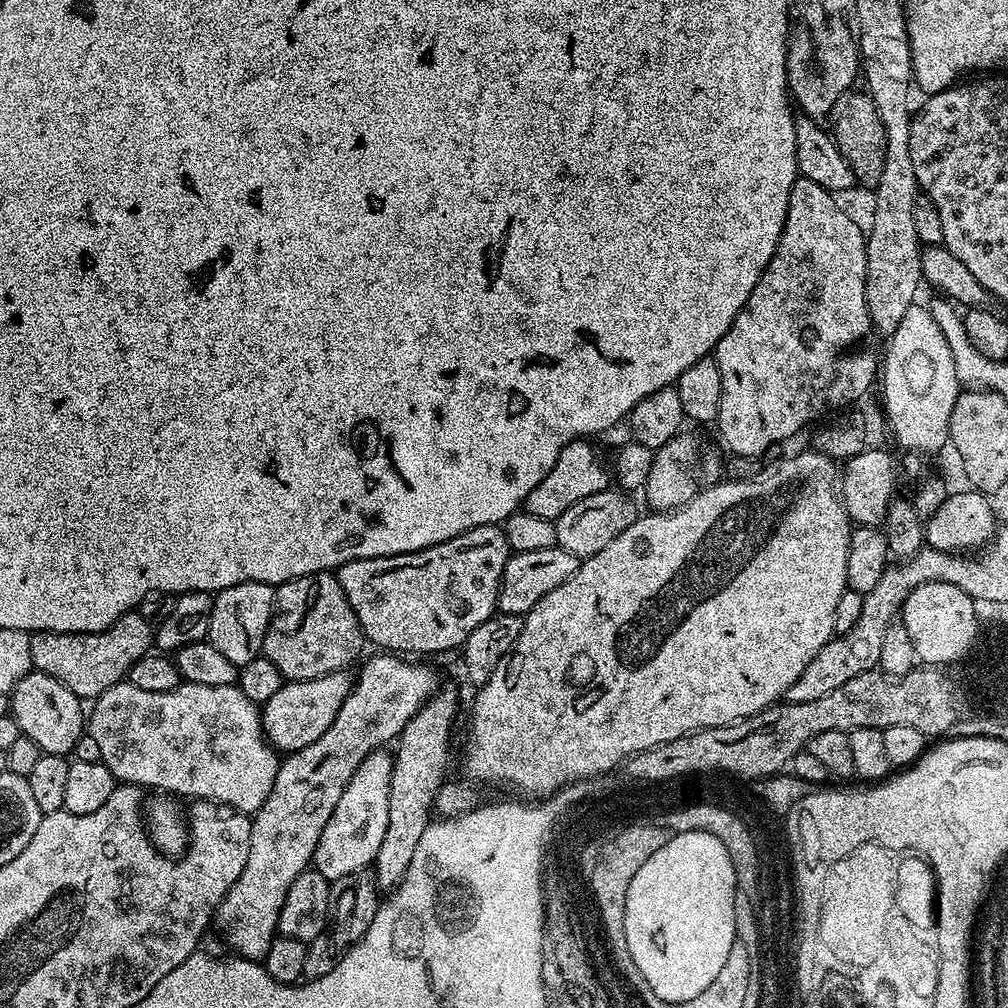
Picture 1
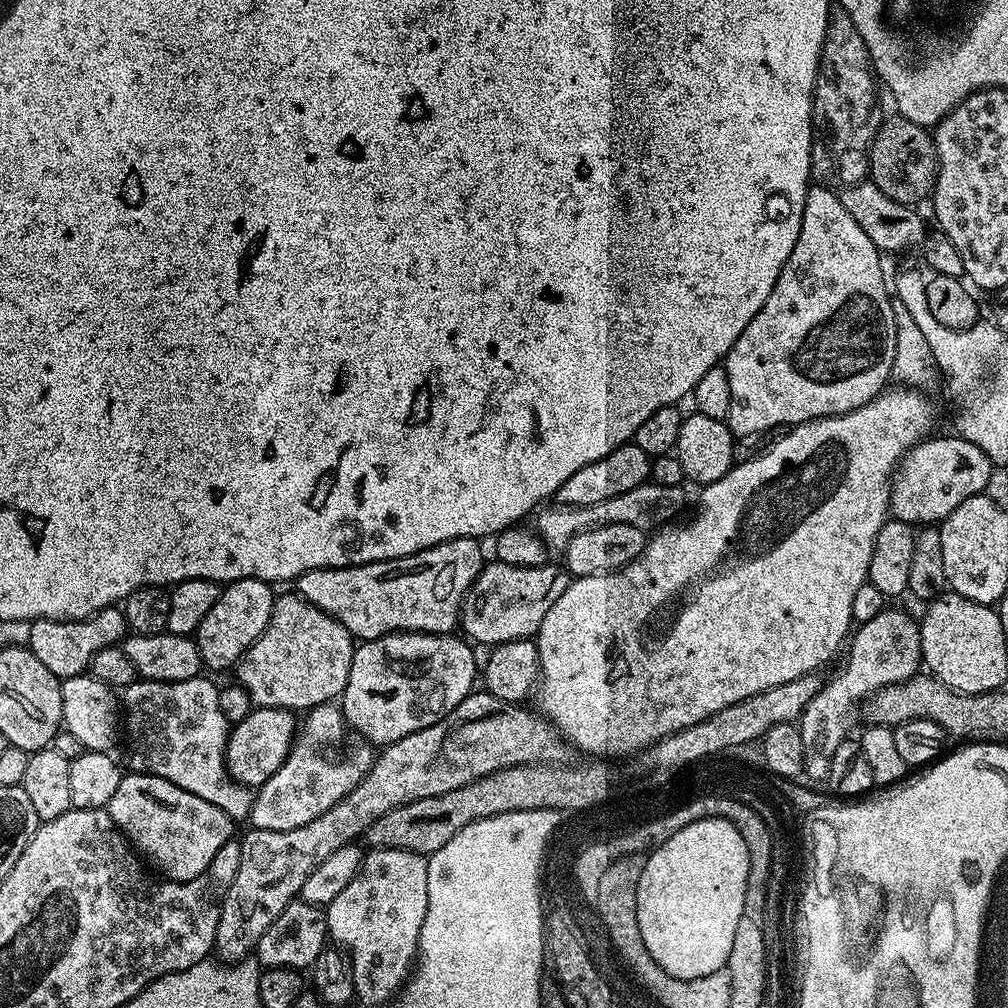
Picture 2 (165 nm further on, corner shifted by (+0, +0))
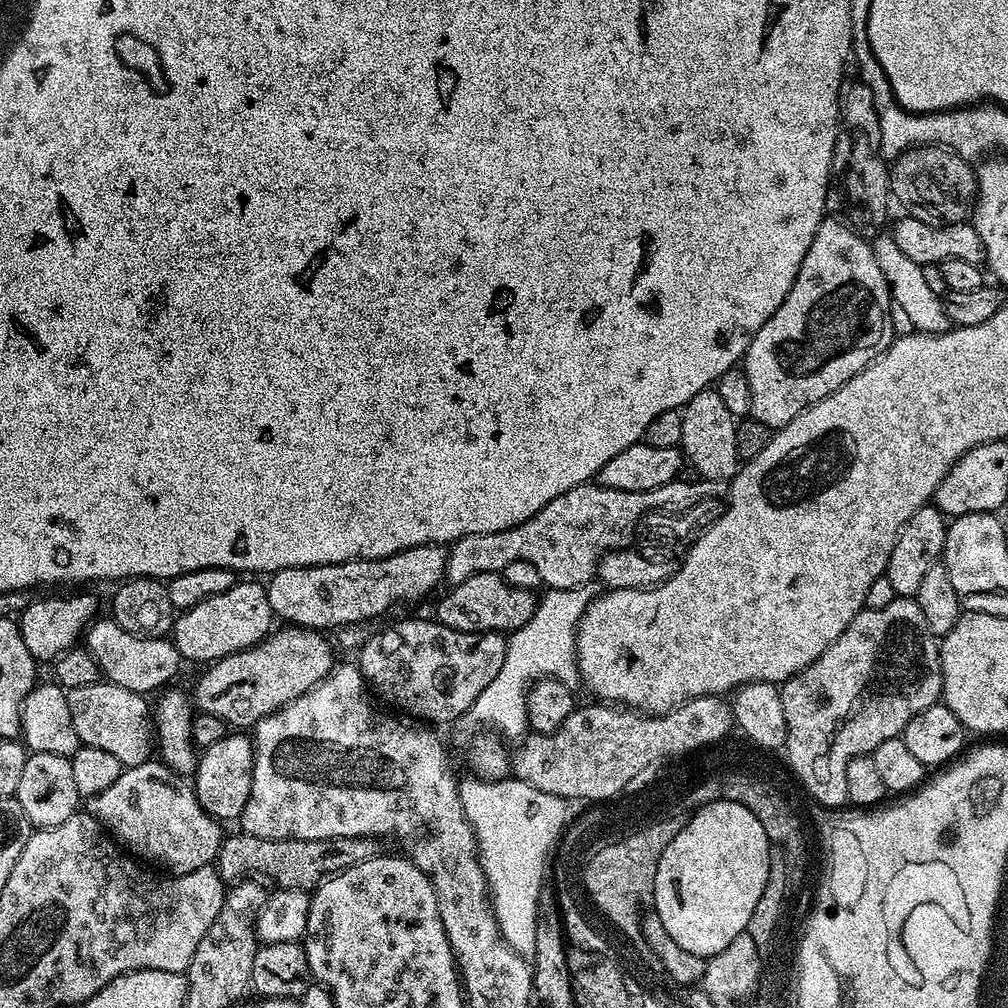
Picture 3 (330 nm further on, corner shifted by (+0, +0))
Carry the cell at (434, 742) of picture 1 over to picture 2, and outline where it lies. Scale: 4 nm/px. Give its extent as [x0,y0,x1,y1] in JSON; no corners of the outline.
[328,848,428,1004]

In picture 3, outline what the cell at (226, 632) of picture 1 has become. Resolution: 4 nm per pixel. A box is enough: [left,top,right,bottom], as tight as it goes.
[187,578,274,666]

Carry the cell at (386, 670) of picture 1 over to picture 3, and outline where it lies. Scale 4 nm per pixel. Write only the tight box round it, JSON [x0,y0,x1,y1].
[358,618,507,725]

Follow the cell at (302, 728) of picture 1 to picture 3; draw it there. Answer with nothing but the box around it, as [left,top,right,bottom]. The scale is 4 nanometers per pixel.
[194,731,253,822]

